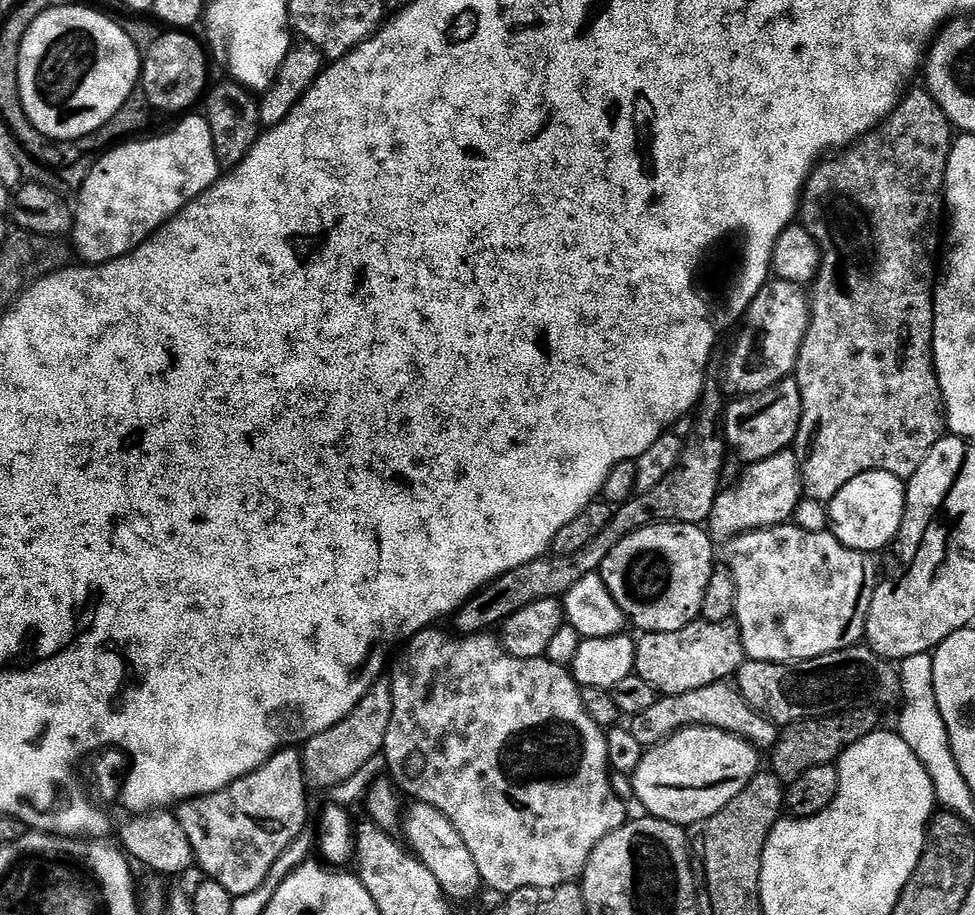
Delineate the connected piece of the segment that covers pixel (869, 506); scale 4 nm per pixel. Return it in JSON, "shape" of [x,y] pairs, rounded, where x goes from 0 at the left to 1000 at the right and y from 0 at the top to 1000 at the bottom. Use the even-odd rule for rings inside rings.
{"shape":[[[885,516],[879,520],[871,520],[870,526],[848,548],[849,568],[853,585],[859,588],[859,592],[871,596],[878,603],[889,604],[891,602],[889,590],[898,590],[912,581],[915,588],[922,586],[923,576],[927,569],[929,558],[929,529],[926,523],[912,516]]]}

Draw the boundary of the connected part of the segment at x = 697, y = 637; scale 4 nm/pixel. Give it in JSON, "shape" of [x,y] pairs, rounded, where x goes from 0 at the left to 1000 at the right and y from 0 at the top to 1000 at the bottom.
{"shape":[[[714,675],[699,684],[699,689],[657,694],[652,706],[651,738],[662,742],[674,757],[694,761],[708,754],[716,754],[720,750],[746,744],[759,733],[764,721],[759,686],[754,677]]]}

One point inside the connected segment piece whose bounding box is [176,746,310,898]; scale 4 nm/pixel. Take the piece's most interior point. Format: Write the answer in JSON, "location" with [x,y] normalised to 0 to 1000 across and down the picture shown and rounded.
{"location":[244,910]}

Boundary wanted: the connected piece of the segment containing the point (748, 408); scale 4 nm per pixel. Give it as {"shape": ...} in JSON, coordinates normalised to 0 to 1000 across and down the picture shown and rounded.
{"shape":[[[805,413],[799,415],[797,420],[790,420],[783,428],[775,428],[771,433],[761,433],[752,436],[746,443],[745,454],[741,459],[741,472],[743,468],[743,477],[746,489],[751,489],[757,497],[763,502],[764,508],[772,507],[778,503],[790,501],[799,494],[807,494],[813,489],[816,471],[821,464],[821,423],[816,421],[815,414]]]}

